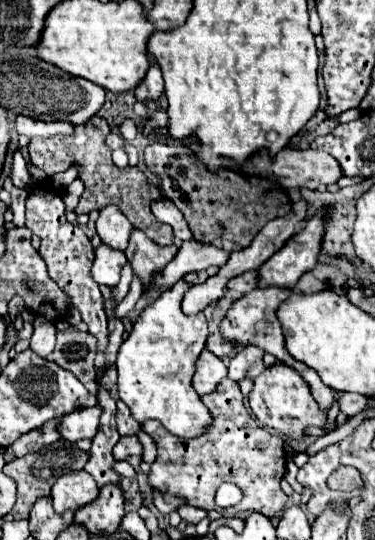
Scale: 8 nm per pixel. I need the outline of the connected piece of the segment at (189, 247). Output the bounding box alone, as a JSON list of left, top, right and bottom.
[152,241,230,287]

